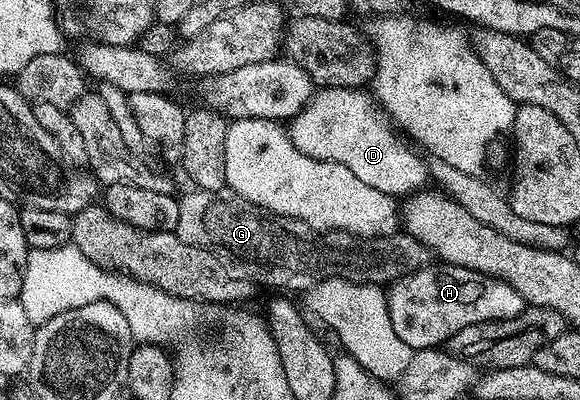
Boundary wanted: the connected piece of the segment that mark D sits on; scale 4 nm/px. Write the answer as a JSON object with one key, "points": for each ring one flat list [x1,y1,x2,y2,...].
{"points":[[319,88,289,122,288,132,292,143,304,155,328,163,340,163,363,183,368,183,368,187,376,187,376,191,384,191,395,199,427,184,427,162,421,161,413,153,415,150,387,124,375,98,362,89]]}

